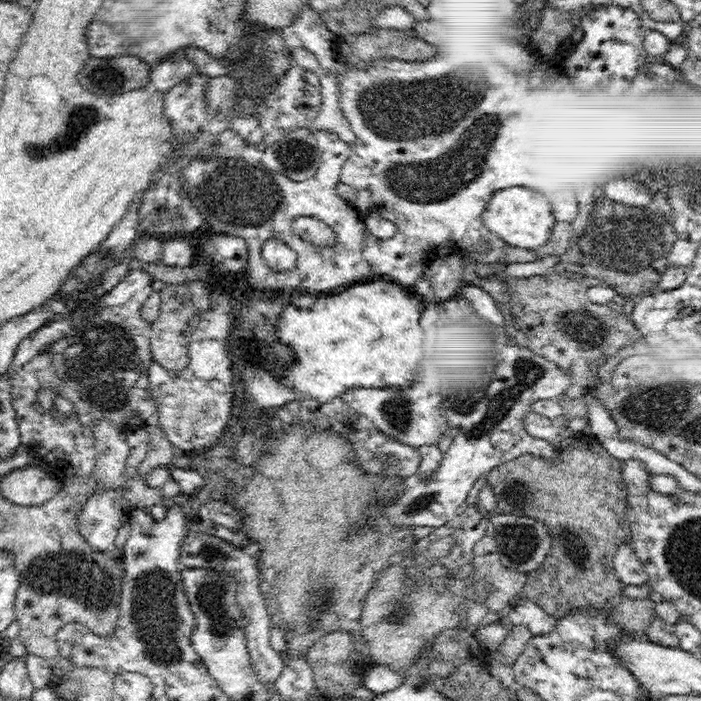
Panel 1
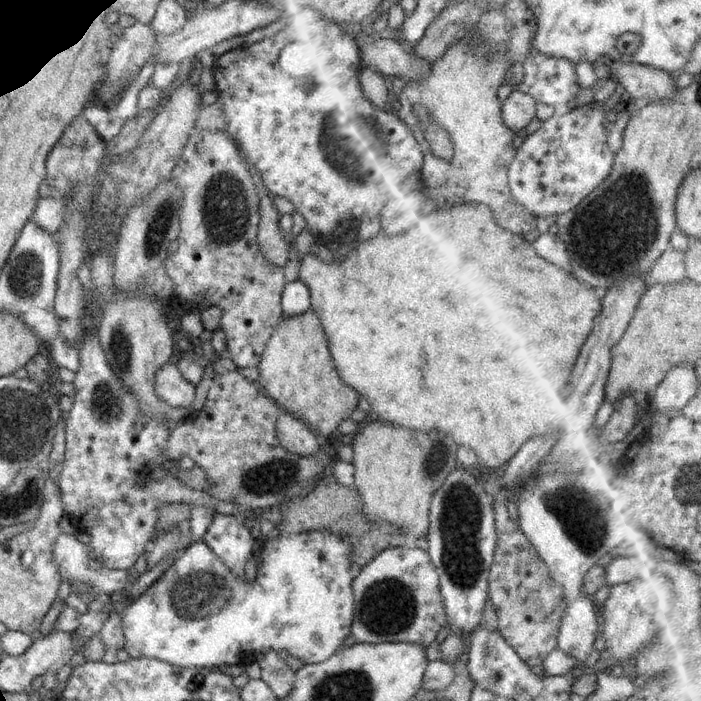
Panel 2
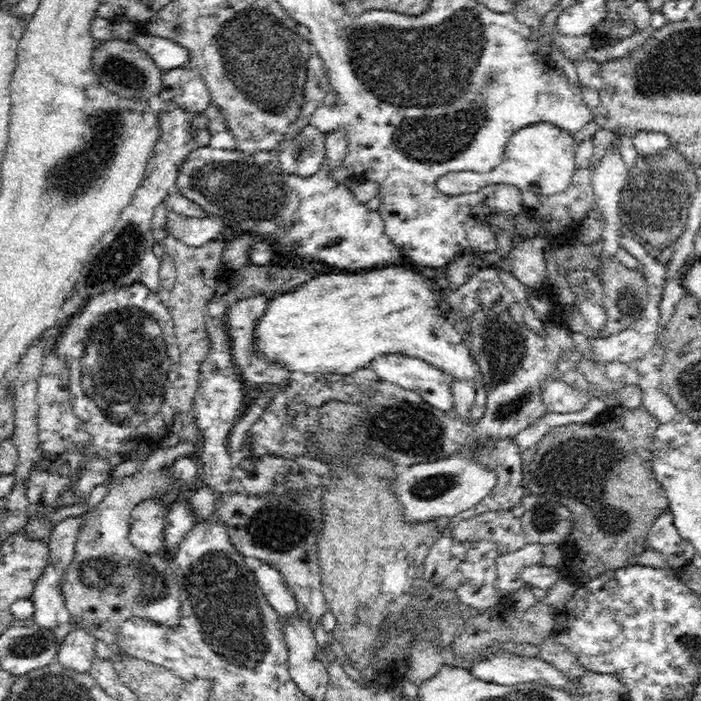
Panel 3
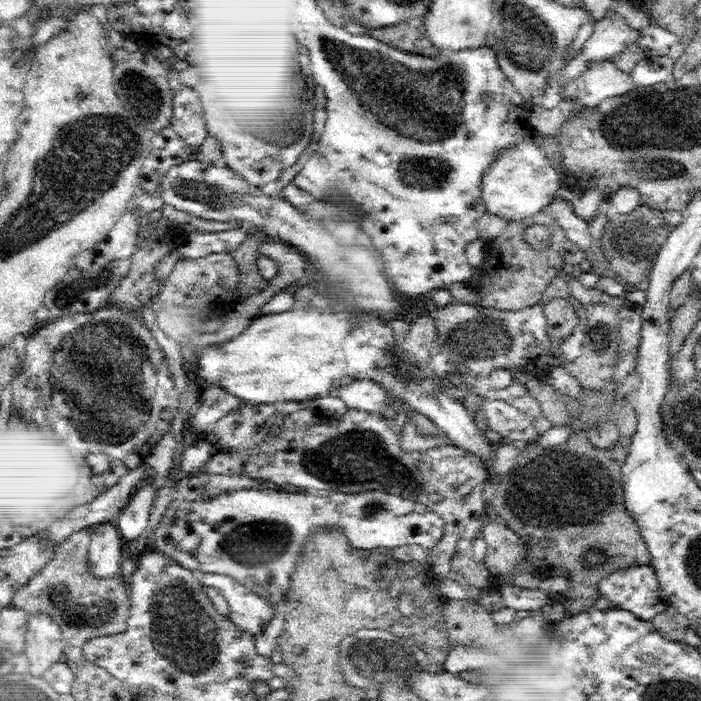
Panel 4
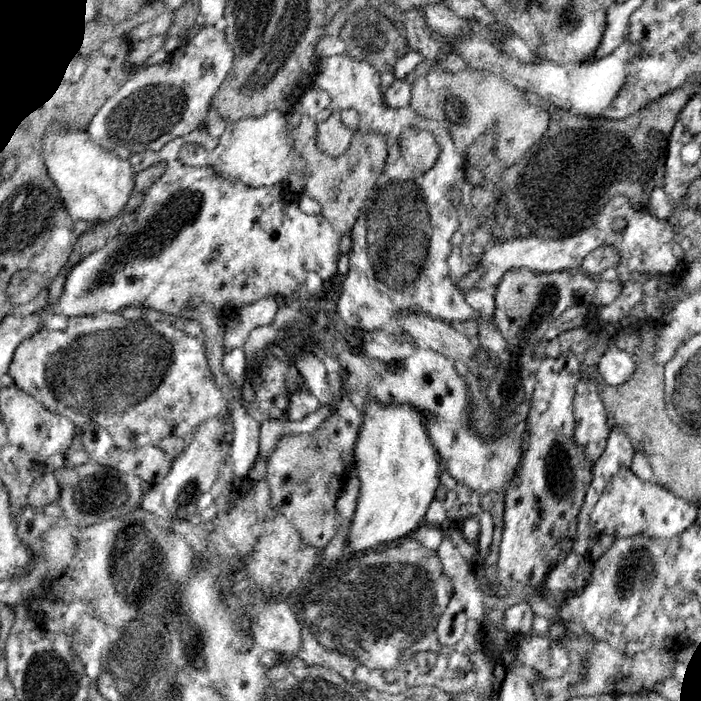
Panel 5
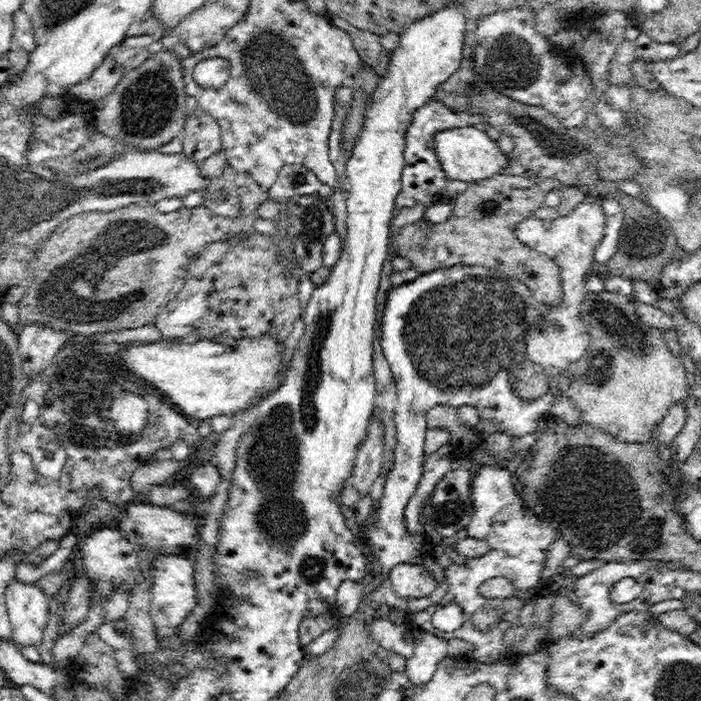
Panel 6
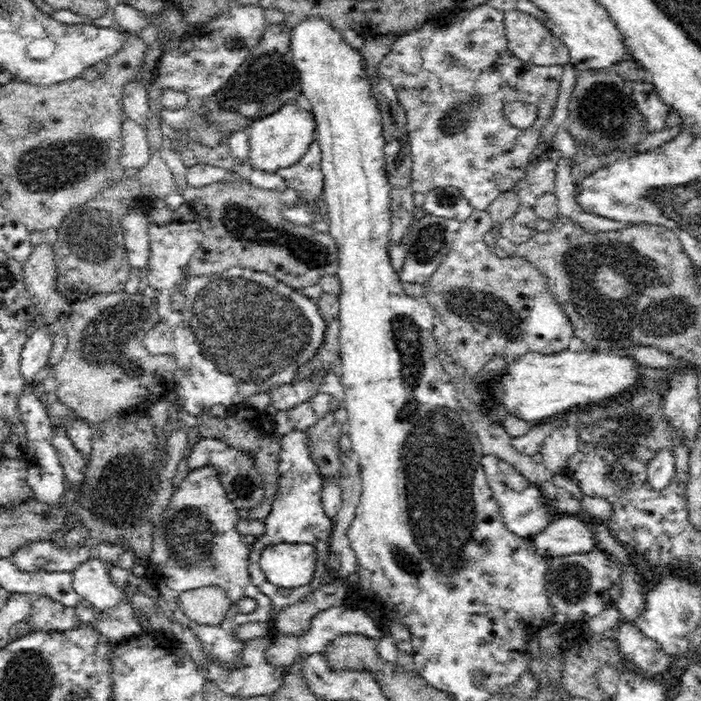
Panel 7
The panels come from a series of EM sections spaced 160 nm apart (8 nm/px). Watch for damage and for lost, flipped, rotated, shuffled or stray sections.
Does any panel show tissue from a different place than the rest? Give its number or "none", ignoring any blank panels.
2

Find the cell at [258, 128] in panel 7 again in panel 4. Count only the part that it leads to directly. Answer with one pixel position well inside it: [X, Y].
[520, 183]

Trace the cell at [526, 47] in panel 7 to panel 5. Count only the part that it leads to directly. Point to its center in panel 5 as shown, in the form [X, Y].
[34, 432]

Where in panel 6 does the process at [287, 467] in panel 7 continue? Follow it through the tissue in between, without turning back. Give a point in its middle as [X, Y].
[454, 332]

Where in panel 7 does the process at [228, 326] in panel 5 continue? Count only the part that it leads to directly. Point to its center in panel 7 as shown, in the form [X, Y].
[452, 76]

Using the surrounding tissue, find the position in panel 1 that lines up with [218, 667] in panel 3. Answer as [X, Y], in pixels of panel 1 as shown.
[143, 676]

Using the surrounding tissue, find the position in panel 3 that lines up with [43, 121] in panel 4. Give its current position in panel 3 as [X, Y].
[36, 116]

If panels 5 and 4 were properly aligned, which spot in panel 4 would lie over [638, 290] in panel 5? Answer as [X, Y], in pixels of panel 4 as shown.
[468, 585]

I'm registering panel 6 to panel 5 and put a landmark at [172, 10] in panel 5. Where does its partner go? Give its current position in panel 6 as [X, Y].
[621, 45]

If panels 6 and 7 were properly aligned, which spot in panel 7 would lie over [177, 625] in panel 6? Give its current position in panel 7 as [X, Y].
[538, 626]

